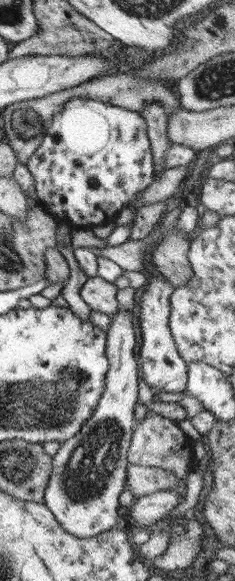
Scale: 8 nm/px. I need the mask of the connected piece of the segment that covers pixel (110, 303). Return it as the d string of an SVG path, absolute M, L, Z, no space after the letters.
M96 275L87 278L79 293L91 310L97 310L110 316L119 310L117 291L118 288L114 283Z

